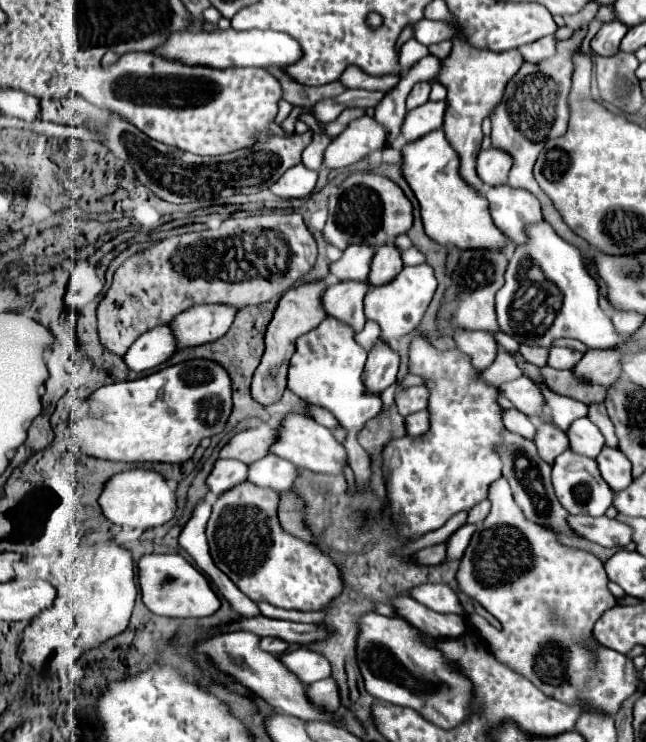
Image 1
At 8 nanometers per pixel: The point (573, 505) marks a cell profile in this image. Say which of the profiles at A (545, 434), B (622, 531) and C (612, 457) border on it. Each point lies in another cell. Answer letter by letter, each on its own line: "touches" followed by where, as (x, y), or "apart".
A: touches (558, 454)
B: touches (586, 515)
C: touches (602, 476)

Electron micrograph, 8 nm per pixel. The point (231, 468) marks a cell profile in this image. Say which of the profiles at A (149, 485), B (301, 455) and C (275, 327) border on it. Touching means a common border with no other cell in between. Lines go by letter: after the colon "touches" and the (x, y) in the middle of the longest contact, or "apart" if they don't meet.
A: apart
B: apart
C: apart

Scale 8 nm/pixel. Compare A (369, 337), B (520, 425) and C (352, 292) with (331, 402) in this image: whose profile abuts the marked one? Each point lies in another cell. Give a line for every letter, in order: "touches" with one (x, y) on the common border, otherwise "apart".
A: touches (359, 343)
B: apart
C: touches (343, 321)

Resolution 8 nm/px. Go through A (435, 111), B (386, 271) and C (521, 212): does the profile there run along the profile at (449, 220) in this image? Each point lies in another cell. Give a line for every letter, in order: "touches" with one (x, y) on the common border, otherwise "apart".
A: touches (425, 135)
B: apart
C: touches (494, 222)

